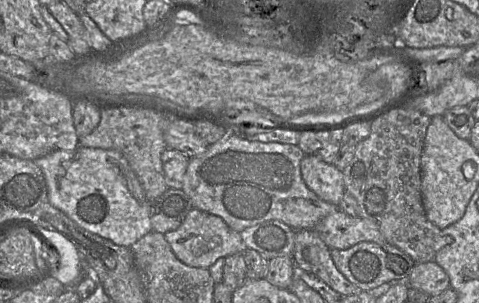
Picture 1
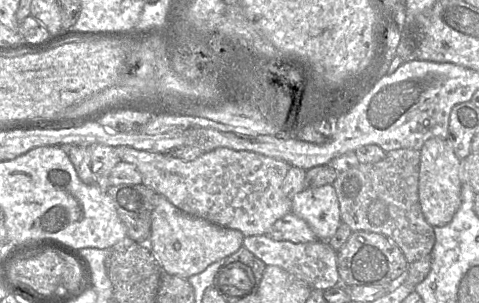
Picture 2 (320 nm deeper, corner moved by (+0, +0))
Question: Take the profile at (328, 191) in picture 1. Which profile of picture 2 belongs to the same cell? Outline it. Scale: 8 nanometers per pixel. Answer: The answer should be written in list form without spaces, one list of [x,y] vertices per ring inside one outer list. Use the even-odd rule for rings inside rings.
[[[332,184],[305,188],[295,194],[291,212],[303,219],[321,241],[328,241],[342,223],[338,197]]]

